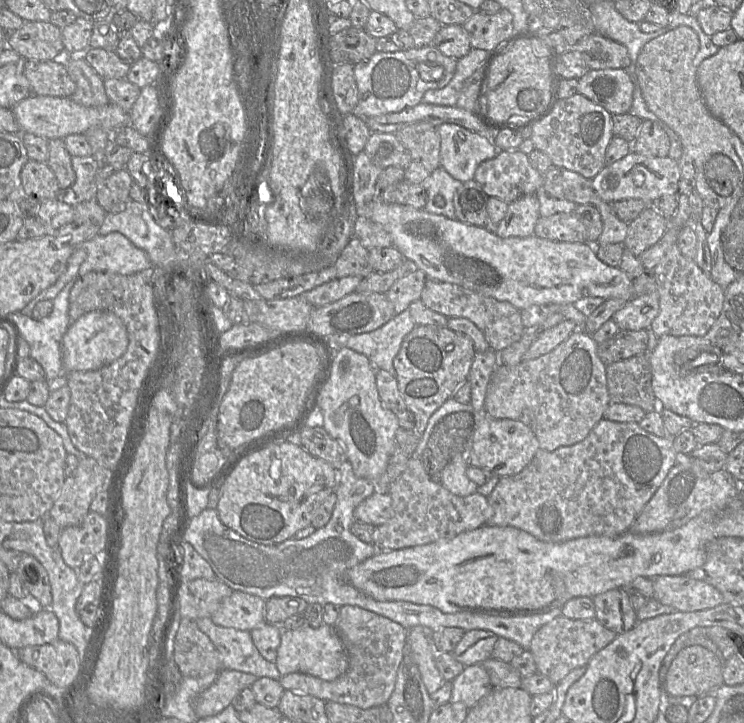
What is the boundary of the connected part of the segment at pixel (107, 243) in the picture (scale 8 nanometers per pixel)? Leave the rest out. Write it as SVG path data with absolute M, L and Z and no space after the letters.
M111 232L107 235L97 234L94 238L81 243L80 247L85 249L87 257L80 265L78 277L90 271L129 275L153 266L147 253L136 247L120 232Z

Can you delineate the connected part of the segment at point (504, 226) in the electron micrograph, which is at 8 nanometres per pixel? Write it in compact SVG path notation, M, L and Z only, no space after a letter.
M535 194L525 195L508 204L505 217L491 229L497 236L528 237L533 235L540 217L540 203Z

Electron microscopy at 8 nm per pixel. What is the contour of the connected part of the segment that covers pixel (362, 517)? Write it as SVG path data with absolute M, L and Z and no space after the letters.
M376 490L354 510L355 521L379 526L393 516L392 500L384 490Z

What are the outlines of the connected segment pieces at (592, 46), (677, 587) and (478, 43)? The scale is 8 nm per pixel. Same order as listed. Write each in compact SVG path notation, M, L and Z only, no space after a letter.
M596 32L582 38L569 49L581 55L589 70L625 69L631 63L623 44Z
M664 575L653 580L653 598L674 611L693 612L714 608L725 602L713 585L689 575Z
M504 8L493 15L475 11L463 28L472 48L490 51L513 34L513 16Z

